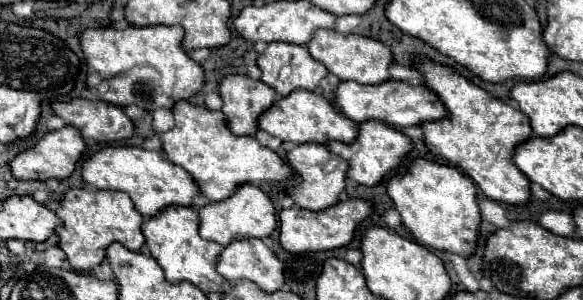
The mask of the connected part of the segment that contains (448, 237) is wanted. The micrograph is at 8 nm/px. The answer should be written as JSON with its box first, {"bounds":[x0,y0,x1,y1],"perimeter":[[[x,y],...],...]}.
{"bounds":[386,158,482,258],"perimeter":[[[418,158],[404,172],[396,172],[388,180],[386,190],[394,200],[404,226],[420,244],[434,250],[458,254],[462,258],[474,254],[482,220],[476,200],[478,194],[472,180],[458,168]]]}

